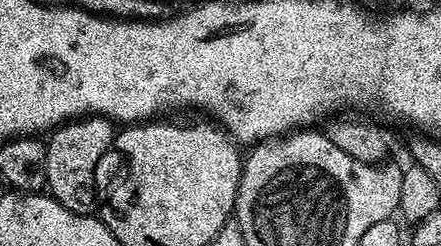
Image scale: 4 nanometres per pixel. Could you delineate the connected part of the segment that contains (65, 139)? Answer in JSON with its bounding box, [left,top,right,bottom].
[46,116,114,214]

